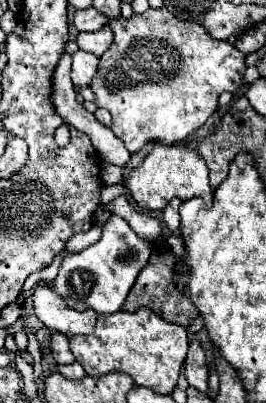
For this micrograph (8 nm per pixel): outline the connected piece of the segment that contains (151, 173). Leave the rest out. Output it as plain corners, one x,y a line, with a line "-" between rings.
155,141
151,153
143,159
143,163
139,167
131,169
127,177
123,175
122,167
103,163
101,165
101,181
105,185
123,183
131,191
133,201
139,207
149,209
149,211
163,211
173,197
179,197
181,201
187,201
187,199
197,197
197,195
203,197
205,205
209,207
211,197
213,197
213,189
209,185
209,169
207,169
207,163
189,145
165,145
161,141

